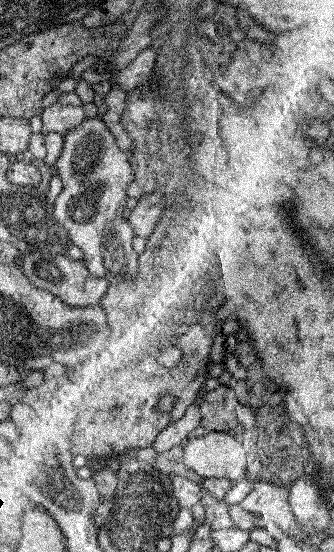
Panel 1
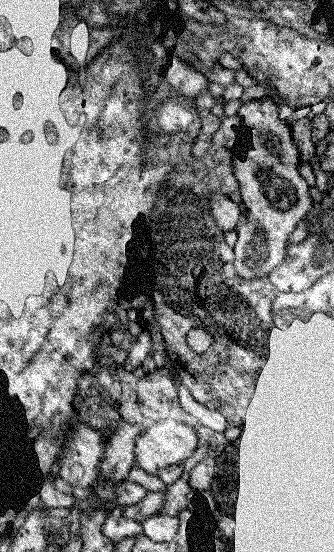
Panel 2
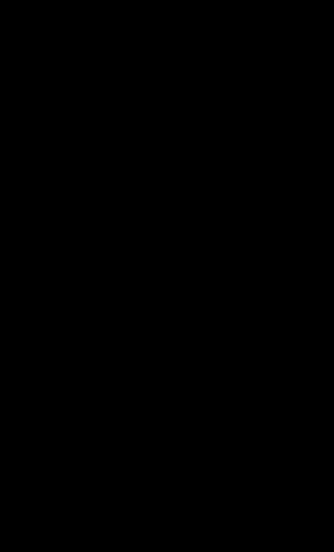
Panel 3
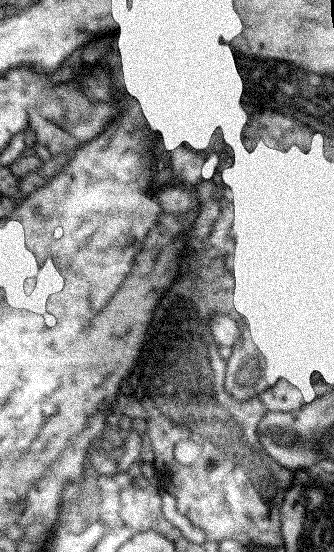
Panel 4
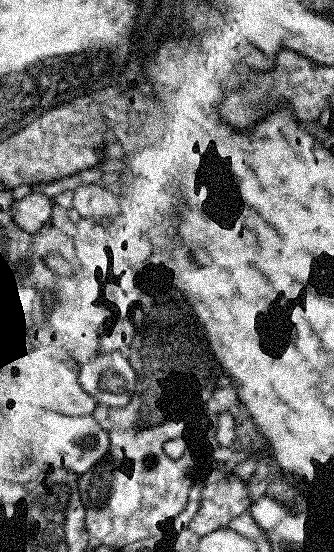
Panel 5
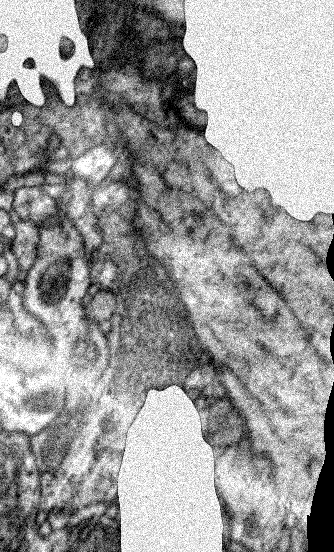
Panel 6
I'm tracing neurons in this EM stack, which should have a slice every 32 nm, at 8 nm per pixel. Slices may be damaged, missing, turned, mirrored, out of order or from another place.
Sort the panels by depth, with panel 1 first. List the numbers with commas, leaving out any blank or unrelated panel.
1, 2, 4, 6, 5

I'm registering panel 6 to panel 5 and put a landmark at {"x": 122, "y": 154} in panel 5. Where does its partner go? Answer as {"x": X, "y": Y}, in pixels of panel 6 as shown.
{"x": 65, "y": 159}

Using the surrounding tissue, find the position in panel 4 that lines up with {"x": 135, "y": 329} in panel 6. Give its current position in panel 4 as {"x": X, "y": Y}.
{"x": 195, "y": 358}

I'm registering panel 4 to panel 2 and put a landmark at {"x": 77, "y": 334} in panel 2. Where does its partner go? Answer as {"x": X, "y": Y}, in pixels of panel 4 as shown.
{"x": 66, "y": 438}

